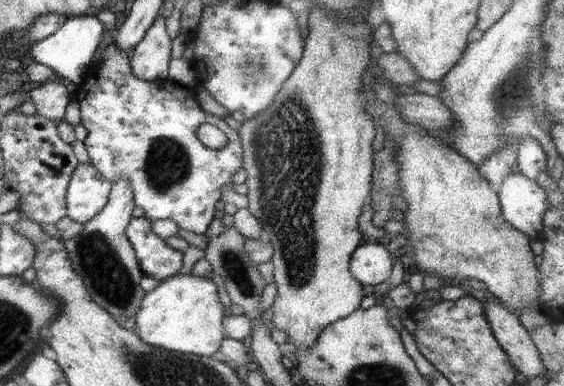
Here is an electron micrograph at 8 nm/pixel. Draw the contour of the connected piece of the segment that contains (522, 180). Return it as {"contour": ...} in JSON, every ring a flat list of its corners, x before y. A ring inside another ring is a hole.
{"contour":[[511,173,503,178,503,182,496,190,504,221,507,221,507,224,510,224,516,231,525,234,530,241,539,237,542,230,543,214,548,208,543,188,519,173]]}

